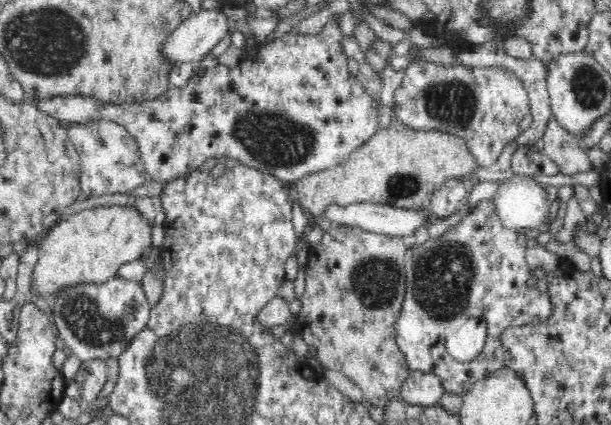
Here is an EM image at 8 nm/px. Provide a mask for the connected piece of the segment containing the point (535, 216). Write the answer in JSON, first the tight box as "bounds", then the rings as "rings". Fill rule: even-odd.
{"bounds":[492,174,549,233],"rings":[[[515,174],[503,180],[492,200],[503,226],[519,233],[539,228],[549,216],[547,193],[532,177]]]}

